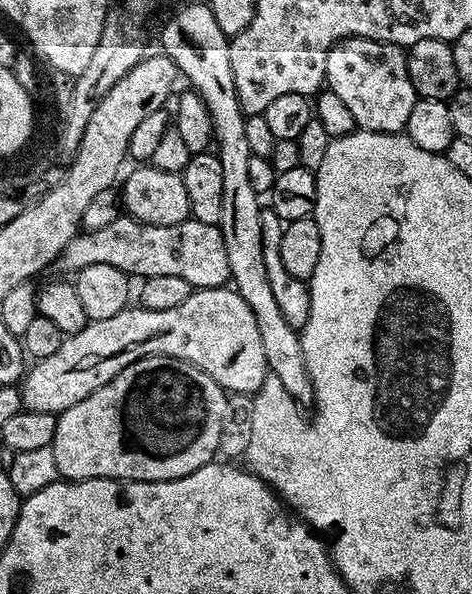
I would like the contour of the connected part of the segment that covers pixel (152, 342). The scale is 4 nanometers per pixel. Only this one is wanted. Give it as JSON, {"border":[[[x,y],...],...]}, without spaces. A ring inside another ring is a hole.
{"border":[[[213,286],[196,289],[189,296],[189,300],[177,304],[177,308],[153,312],[135,304],[117,312],[117,316],[109,316],[109,320],[88,321],[87,326],[81,328],[81,332],[64,337],[61,348],[57,348],[53,356],[38,359],[32,365],[35,367],[26,371],[21,382],[23,405],[33,412],[49,412],[58,416],[73,408],[73,404],[85,400],[85,396],[92,394],[99,386],[109,384],[109,380],[113,380],[117,372],[129,368],[129,364],[149,356],[169,356],[185,360],[201,368],[201,372],[205,372],[218,386],[232,395],[254,395],[269,377],[265,347],[261,344],[261,332],[257,332],[257,316],[253,316],[249,304],[241,300],[234,288]]]}

